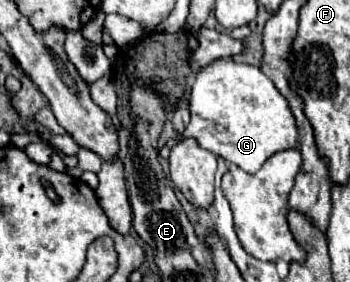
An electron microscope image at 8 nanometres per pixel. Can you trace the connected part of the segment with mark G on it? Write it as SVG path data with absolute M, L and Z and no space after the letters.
M229 58L201 68L191 82L189 110L189 126L177 138L166 143L169 148L193 136L205 150L249 174L255 174L275 152L299 146L299 130L287 98L257 66L251 64L233 62Z

